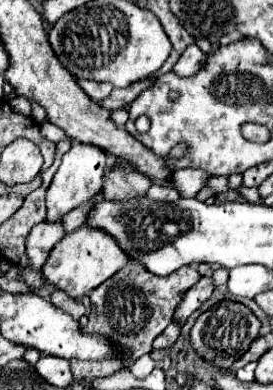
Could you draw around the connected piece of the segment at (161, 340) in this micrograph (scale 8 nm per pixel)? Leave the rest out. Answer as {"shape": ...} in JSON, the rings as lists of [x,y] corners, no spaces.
{"shape":[[[172,319],[169,326],[154,340],[152,347],[154,349],[171,347],[180,336],[180,330],[180,323],[176,319]]]}

